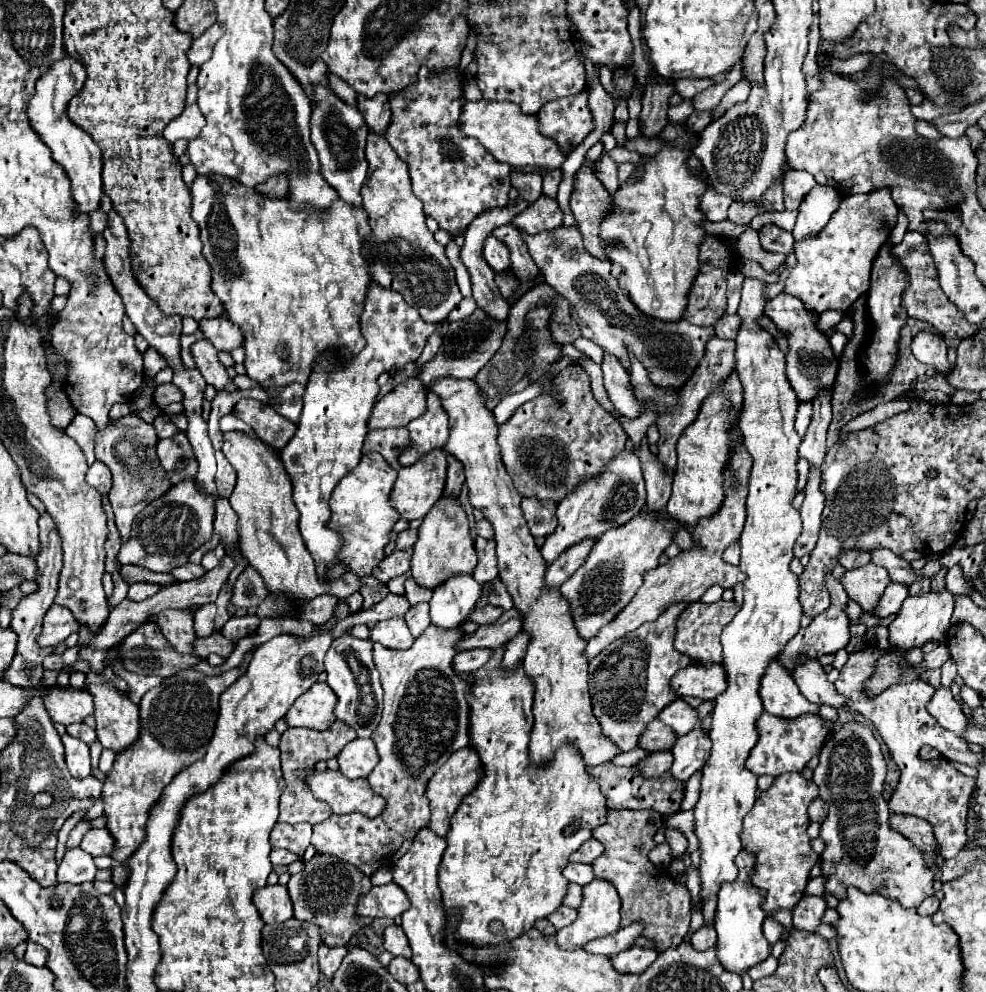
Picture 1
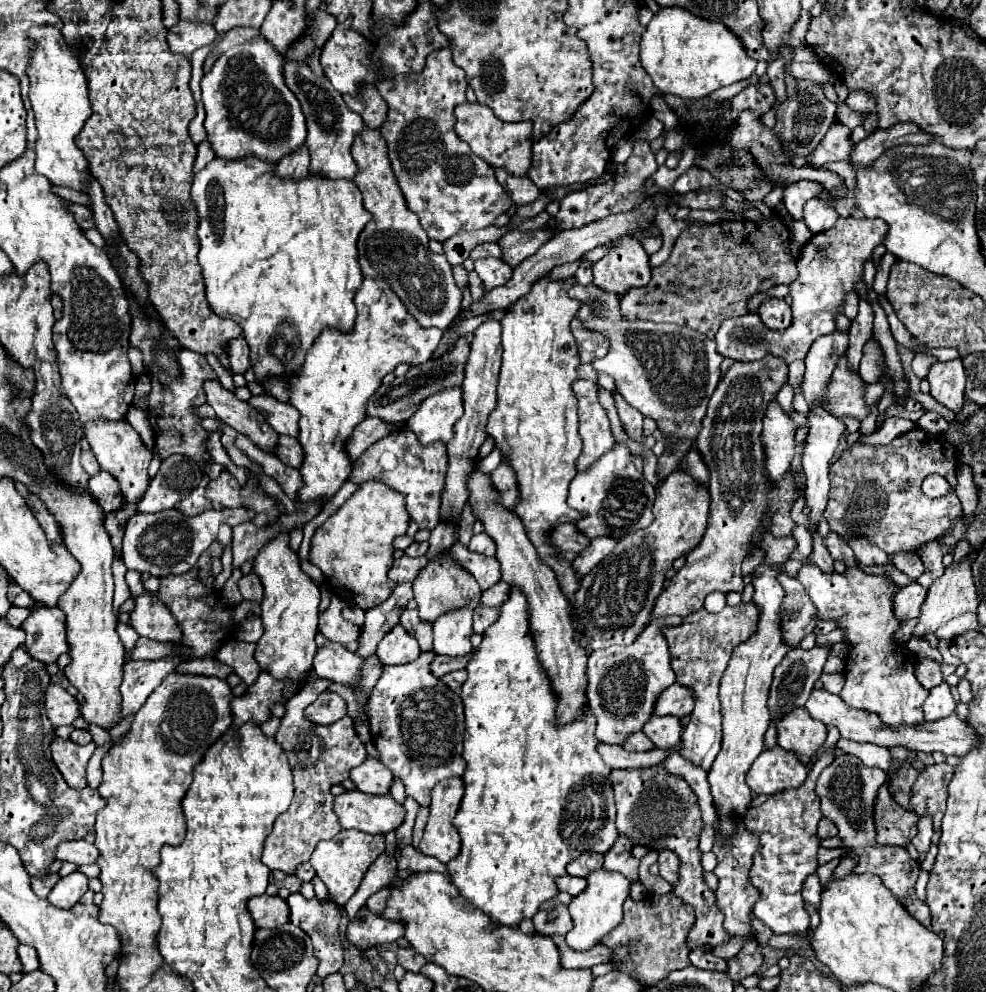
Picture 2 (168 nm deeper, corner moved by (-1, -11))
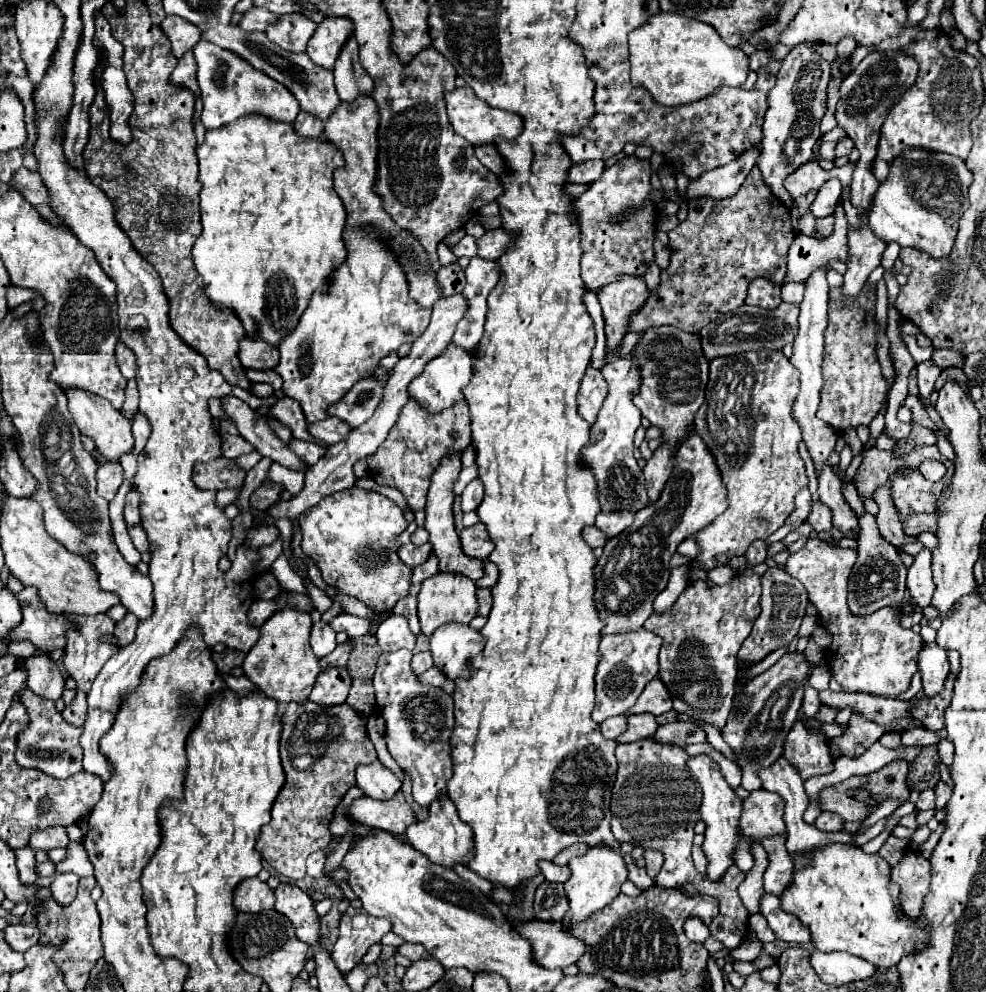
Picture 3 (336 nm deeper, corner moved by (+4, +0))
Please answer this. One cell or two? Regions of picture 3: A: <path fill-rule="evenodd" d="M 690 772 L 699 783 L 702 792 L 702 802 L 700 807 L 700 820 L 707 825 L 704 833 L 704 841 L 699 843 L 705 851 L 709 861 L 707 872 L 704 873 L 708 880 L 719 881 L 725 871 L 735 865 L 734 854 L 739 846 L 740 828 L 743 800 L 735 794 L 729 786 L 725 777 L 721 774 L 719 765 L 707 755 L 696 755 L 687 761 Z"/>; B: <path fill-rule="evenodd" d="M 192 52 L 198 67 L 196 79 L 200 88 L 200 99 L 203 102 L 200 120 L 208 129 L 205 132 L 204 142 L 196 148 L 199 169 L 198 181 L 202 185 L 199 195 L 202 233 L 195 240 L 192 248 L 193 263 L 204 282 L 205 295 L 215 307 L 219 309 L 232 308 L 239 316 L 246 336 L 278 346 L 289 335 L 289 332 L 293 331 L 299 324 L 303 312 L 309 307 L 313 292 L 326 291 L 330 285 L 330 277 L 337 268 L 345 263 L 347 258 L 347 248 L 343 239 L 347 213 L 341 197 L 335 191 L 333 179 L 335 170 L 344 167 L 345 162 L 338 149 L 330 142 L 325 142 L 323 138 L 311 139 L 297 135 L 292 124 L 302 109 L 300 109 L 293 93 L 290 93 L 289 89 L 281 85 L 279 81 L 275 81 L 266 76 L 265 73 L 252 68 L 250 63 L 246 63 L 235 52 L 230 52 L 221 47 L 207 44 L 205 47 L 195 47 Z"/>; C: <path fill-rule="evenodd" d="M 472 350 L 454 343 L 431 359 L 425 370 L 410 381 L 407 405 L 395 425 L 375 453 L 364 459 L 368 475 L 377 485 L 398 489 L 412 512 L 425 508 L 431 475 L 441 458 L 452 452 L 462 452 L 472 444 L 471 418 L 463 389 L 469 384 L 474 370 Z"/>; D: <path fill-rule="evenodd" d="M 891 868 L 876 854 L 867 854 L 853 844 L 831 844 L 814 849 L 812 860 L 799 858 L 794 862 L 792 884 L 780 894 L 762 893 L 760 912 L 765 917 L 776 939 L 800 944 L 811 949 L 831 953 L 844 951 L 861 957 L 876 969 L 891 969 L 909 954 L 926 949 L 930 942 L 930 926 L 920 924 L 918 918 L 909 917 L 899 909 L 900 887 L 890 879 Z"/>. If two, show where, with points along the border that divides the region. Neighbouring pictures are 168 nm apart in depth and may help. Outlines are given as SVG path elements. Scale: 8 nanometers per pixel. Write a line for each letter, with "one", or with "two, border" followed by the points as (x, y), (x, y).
A: one
B: two, border (291, 124), (270, 120), (257, 114), (241, 116), (220, 128), (208, 130)
C: two, border (410, 398), (429, 413), (438, 412), (459, 400), (463, 400)
D: two, border (780, 896), (781, 907), (795, 915), (809, 930), (810, 944)

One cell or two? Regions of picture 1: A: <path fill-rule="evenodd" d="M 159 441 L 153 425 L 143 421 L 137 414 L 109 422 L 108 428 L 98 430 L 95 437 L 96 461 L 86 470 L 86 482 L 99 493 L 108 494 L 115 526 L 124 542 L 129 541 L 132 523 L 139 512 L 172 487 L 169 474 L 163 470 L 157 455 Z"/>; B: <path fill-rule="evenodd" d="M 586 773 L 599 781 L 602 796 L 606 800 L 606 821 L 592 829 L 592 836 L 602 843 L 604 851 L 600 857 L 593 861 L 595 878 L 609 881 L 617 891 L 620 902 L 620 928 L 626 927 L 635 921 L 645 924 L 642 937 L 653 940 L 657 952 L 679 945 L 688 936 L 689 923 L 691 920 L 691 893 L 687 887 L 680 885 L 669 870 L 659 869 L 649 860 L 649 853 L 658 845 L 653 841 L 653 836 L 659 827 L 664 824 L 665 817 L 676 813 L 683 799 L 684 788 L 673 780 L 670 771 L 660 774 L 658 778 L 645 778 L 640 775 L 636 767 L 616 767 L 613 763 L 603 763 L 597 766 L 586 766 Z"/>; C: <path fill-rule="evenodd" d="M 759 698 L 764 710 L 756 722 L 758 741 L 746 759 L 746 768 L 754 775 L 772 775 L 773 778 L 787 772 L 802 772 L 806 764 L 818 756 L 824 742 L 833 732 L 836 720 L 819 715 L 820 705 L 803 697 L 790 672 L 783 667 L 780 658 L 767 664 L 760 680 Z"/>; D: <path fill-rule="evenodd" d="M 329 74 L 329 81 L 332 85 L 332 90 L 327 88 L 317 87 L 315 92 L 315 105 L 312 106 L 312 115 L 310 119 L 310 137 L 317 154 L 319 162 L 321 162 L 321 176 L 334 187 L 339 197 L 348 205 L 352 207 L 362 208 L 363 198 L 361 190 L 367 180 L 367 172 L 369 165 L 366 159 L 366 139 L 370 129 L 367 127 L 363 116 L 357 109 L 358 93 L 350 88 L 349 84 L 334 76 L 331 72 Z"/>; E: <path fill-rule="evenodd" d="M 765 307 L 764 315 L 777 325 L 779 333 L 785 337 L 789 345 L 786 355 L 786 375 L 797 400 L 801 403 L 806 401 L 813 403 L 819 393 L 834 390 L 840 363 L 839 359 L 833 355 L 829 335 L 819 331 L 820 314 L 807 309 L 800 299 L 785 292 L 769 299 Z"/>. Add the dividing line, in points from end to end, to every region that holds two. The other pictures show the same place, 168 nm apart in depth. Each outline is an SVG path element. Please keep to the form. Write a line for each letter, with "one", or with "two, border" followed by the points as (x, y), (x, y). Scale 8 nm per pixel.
A: two, border (96, 460), (100, 460), (110, 471), (111, 486), (108, 493)
B: two, border (608, 808), (648, 808), (656, 810), (664, 817)
C: two, border (764, 710), (785, 717), (799, 716), (804, 712), (816, 712), (818, 714)
D: two, border (331, 91), (347, 104), (355, 106)
E: one

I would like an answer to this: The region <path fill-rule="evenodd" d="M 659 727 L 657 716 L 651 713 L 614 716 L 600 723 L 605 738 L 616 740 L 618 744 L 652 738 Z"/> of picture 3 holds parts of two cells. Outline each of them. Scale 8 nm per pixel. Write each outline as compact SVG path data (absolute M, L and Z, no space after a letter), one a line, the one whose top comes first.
M651 713L629 715L627 729L625 733L618 735L616 743L634 743L645 738L652 738L659 727L656 715Z
M628 716L609 717L605 722L600 723L601 733L606 739L617 740L618 735L625 733L628 726Z

